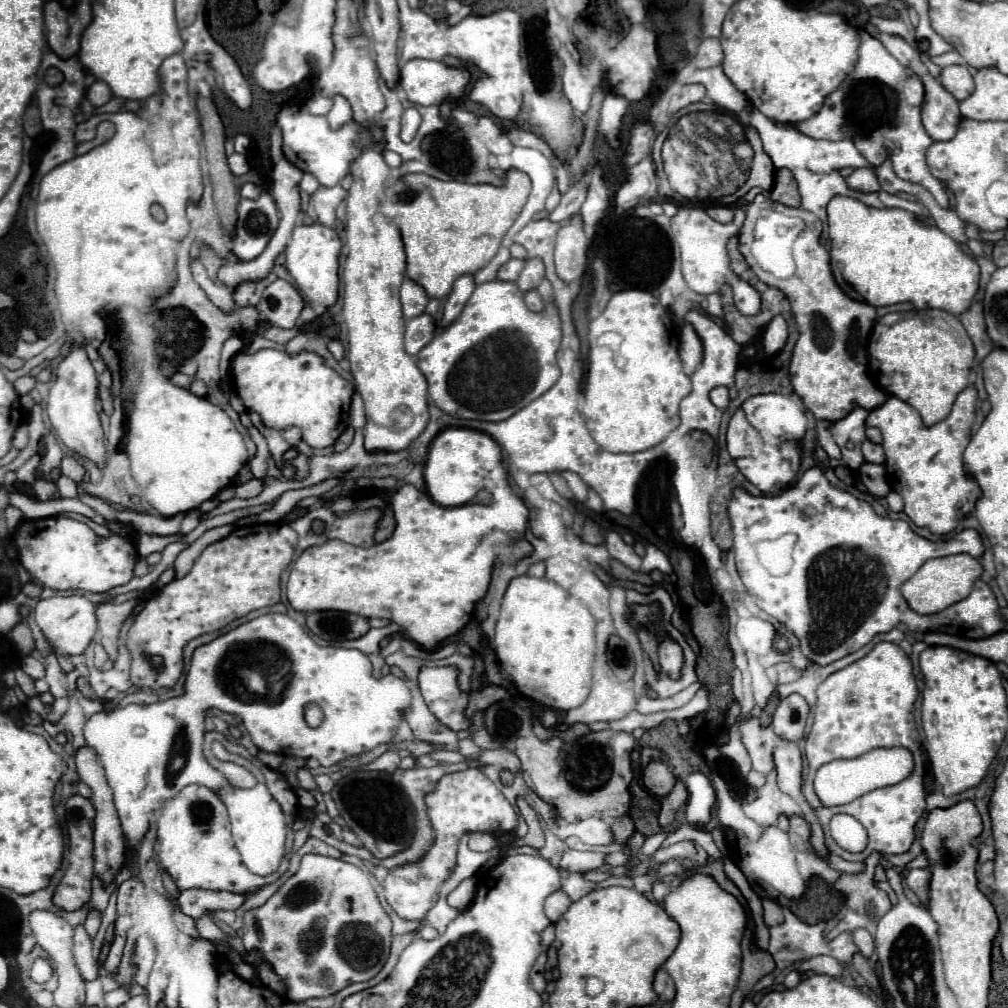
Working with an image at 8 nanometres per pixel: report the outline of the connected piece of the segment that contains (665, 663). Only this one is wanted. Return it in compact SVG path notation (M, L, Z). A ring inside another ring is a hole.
M660 642L660 668L664 674L678 674L682 668L682 650L678 650L676 642Z

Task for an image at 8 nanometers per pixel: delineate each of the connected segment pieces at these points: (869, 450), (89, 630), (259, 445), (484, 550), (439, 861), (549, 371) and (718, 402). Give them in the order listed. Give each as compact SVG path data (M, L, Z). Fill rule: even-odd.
M866 440L862 444L862 454L868 462L874 462L874 464L884 464L884 450L878 446L878 444L872 444L870 440Z
M52 596L38 600L34 616L48 642L66 656L82 654L96 632L96 606L86 596Z
M242 412L242 414L240 414L240 422L246 426L246 430L250 432L250 438L252 438L254 444L256 444L256 454L250 458L248 468L252 470L252 476L254 476L254 478L258 478L258 480L265 479L267 476L268 459L270 457L268 444L266 444L266 440L264 440L264 436L252 426L252 422L250 422L250 418L248 418L248 412Z
M404 484L392 496L396 516L394 536L370 548L328 540L320 546L310 546L294 562L286 586L288 602L294 610L310 614L320 610L340 610L360 614L364 618L386 618L406 630L406 636L422 648L434 648L444 638L462 630L474 612L474 604L486 596L490 572L494 566L494 544L508 544L524 536L528 526L528 506L512 490L494 494L492 504L464 504L456 508L438 506L428 494L412 484Z
M478 768L446 774L438 782L438 788L426 796L426 806L428 806L428 816L432 818L432 826L436 830L436 838L430 852L422 862L390 870L384 882L386 902L404 920L422 920L436 902L438 886L450 876L450 870L454 868L456 846L462 832L500 834L500 832L514 832L514 828L518 826L518 814L512 808L512 804Z
M494 280L474 288L458 320L440 336L434 336L432 342L416 354L416 362L428 380L428 396L440 410L454 418L500 422L522 410L534 398L542 396L560 378L560 368L556 364L560 340L562 332L556 304L546 304L544 312L534 314L522 302L522 292L514 286L514 282Z
M724 386L714 388L714 390L710 392L710 400L712 400L712 404L714 404L716 408L726 410L726 406L728 406L728 402L730 402L730 398L728 398L728 390L726 390Z

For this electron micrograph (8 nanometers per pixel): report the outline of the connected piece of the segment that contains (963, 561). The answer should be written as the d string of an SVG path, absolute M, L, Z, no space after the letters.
M970 554L934 558L934 560L924 562L920 566L920 570L902 584L902 594L914 612L936 614L936 612L942 612L944 608L964 600L980 576L982 576L982 564L980 564L980 560L972 558Z

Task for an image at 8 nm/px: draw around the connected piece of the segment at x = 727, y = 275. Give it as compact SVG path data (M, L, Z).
M680 208L680 212L672 218L672 228L678 232L680 238L680 256L682 256L682 274L690 290L696 294L714 294L720 290L722 284L730 284L736 294L736 308L746 314L754 316L760 310L760 298L758 292L746 284L742 278L738 278L732 268L730 268L730 258L728 258L728 238L736 236L744 224L744 212L738 208L736 216L730 224L720 224L712 220L702 208Z

